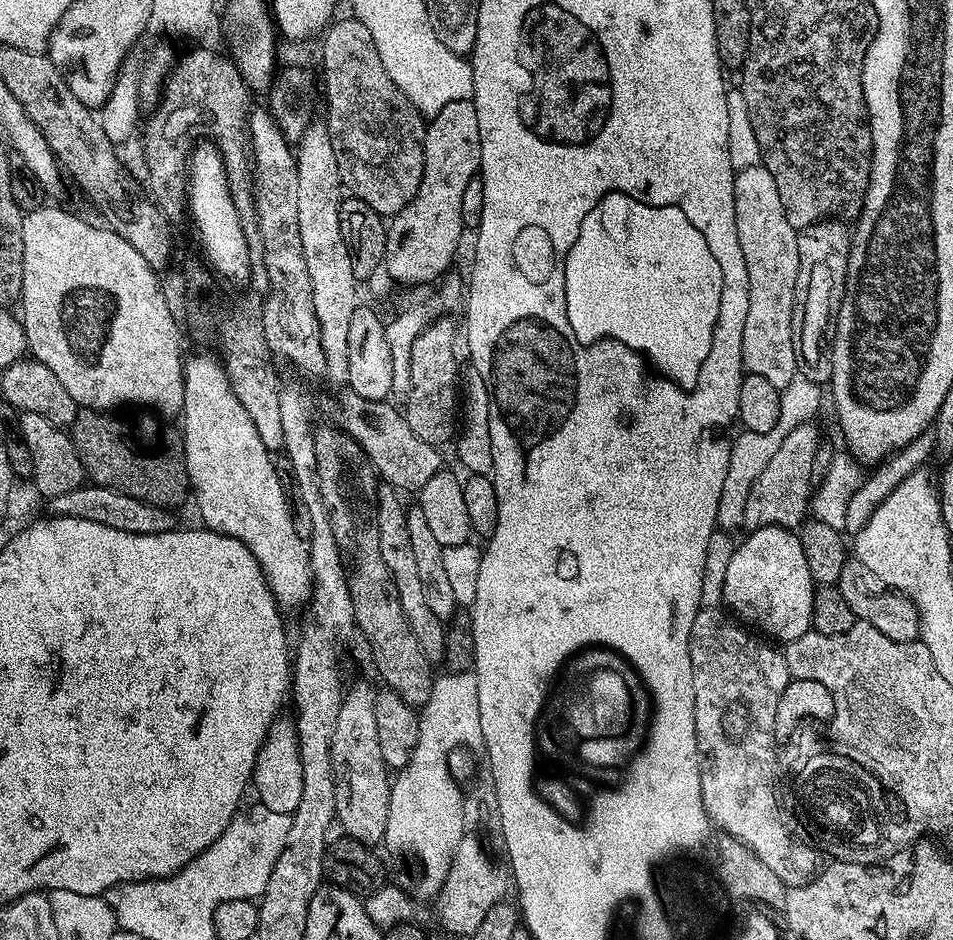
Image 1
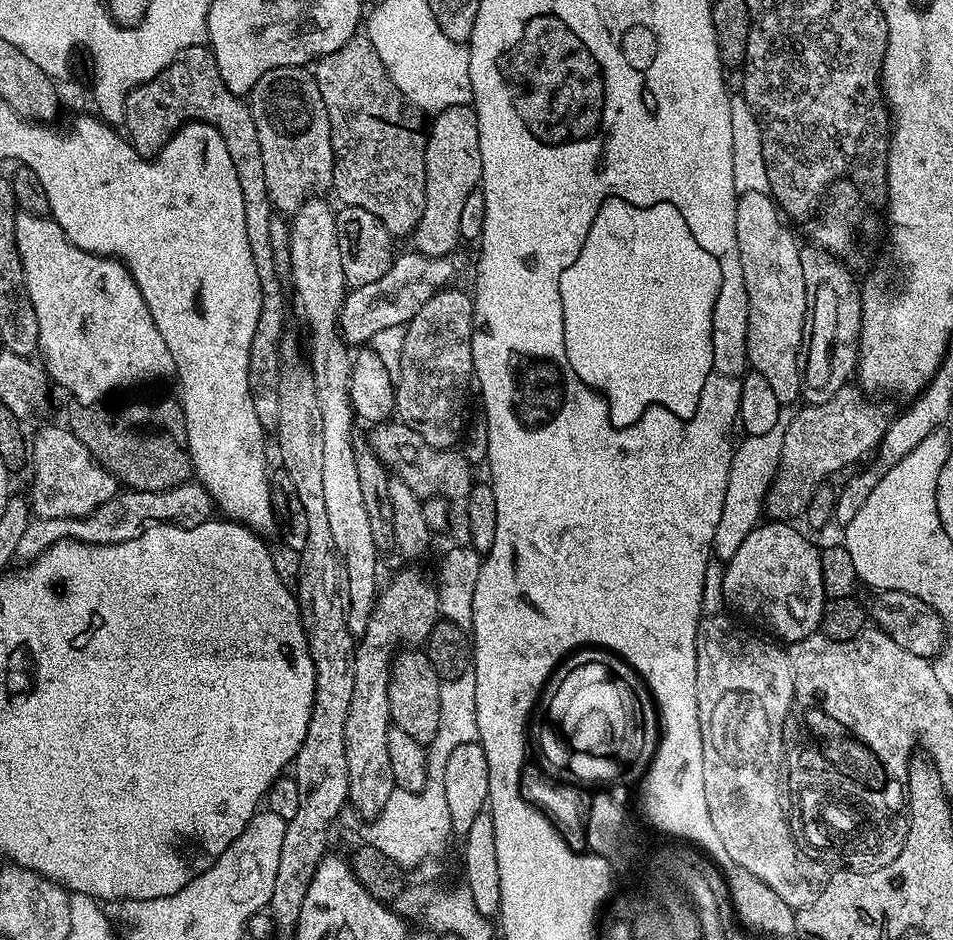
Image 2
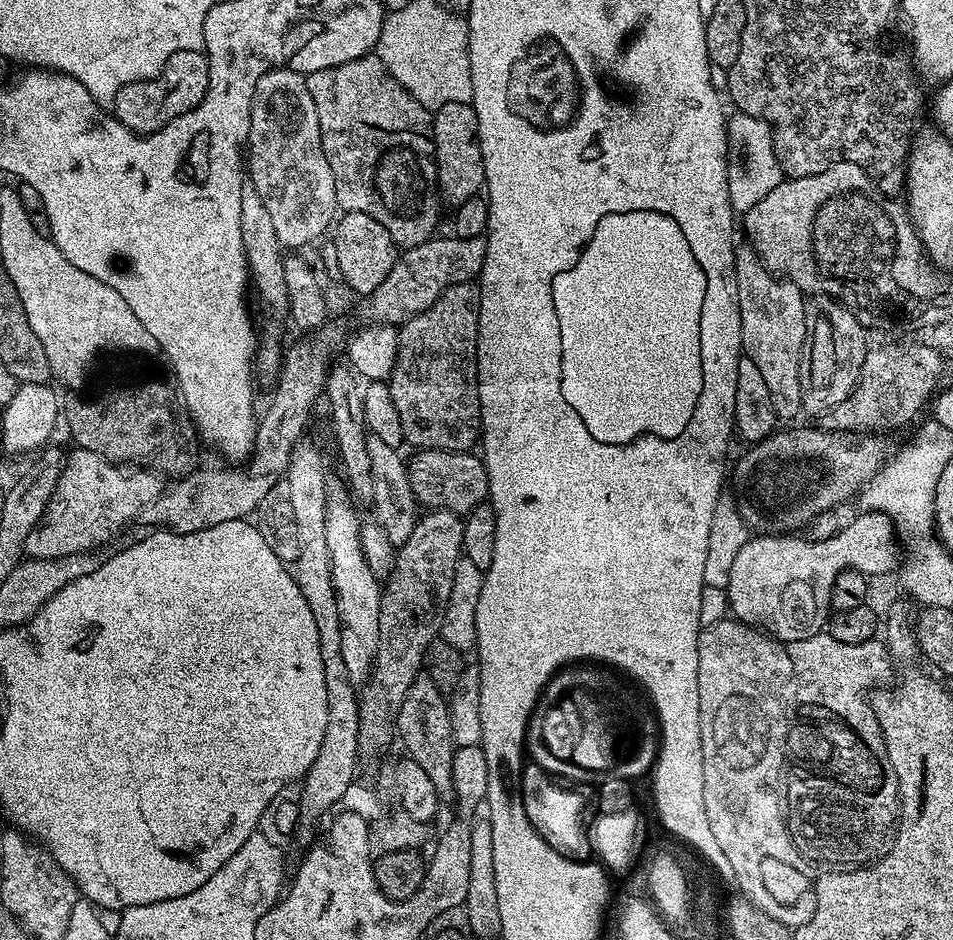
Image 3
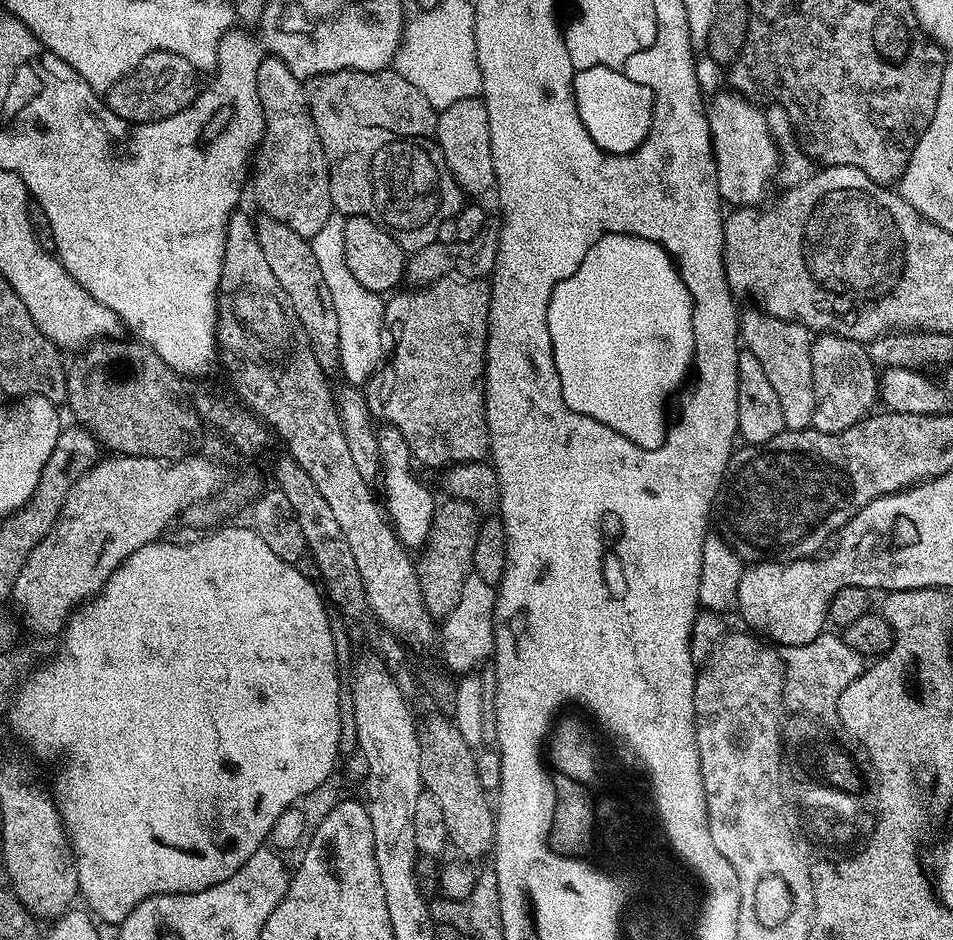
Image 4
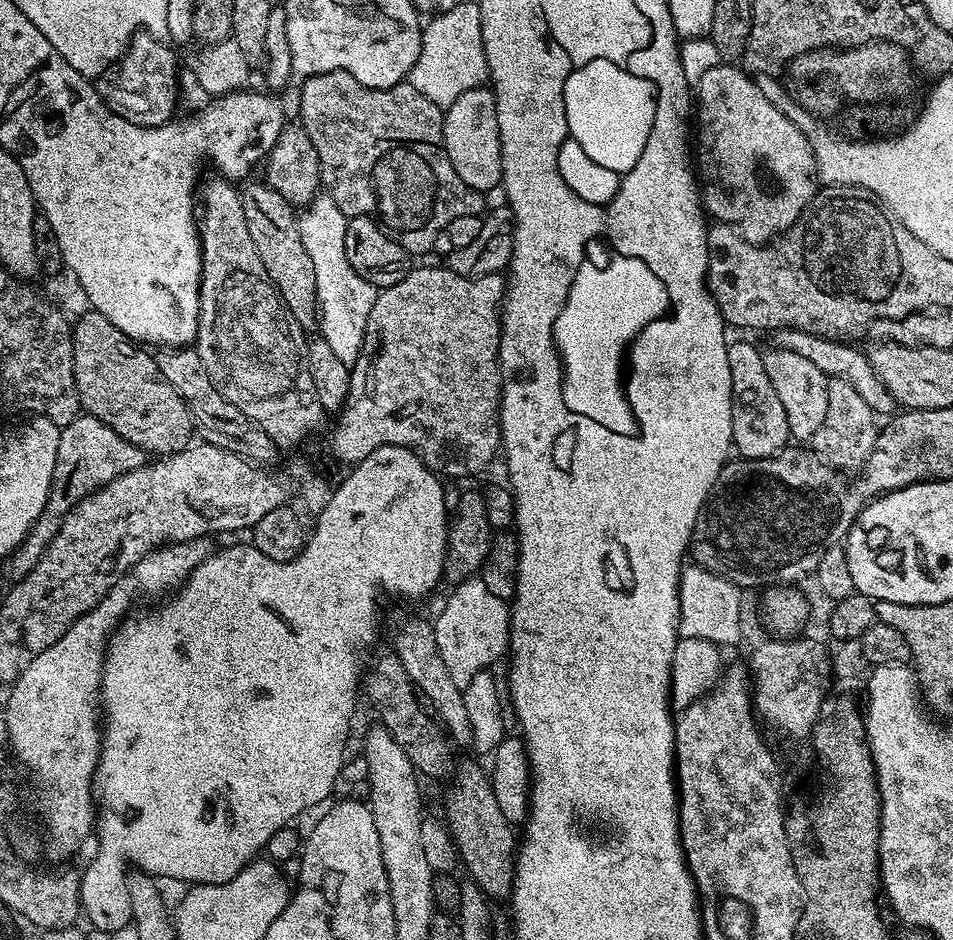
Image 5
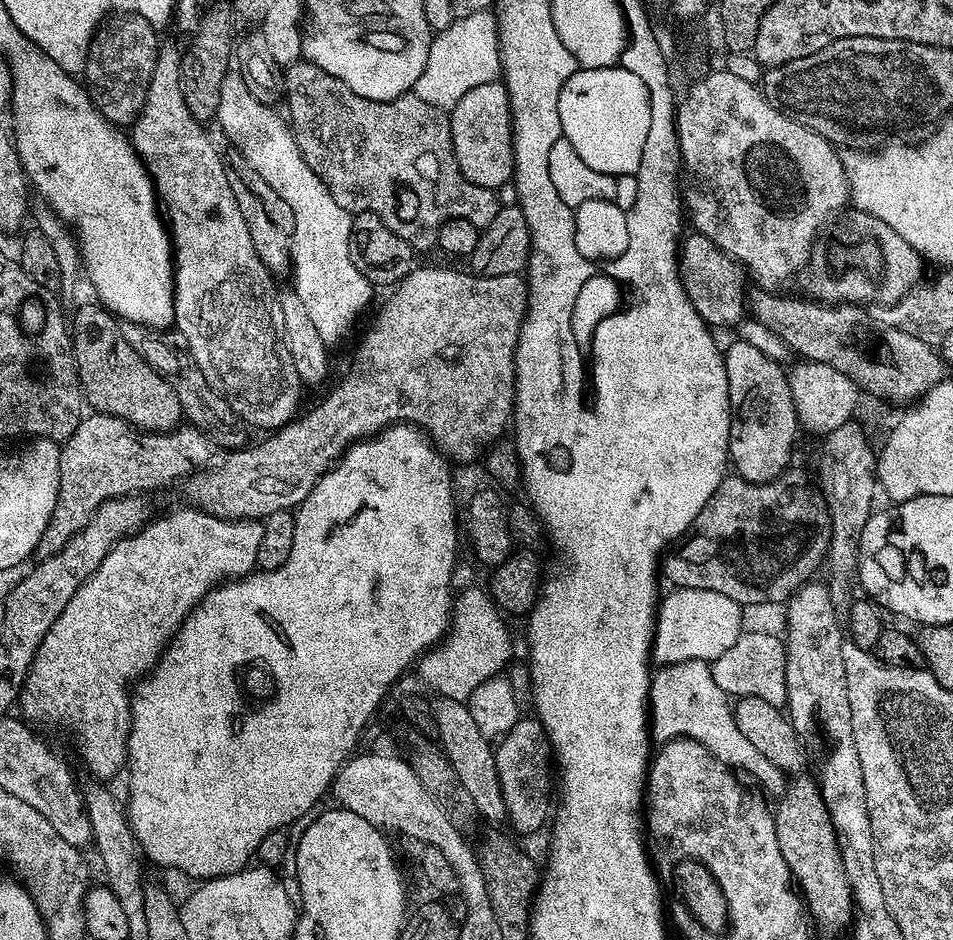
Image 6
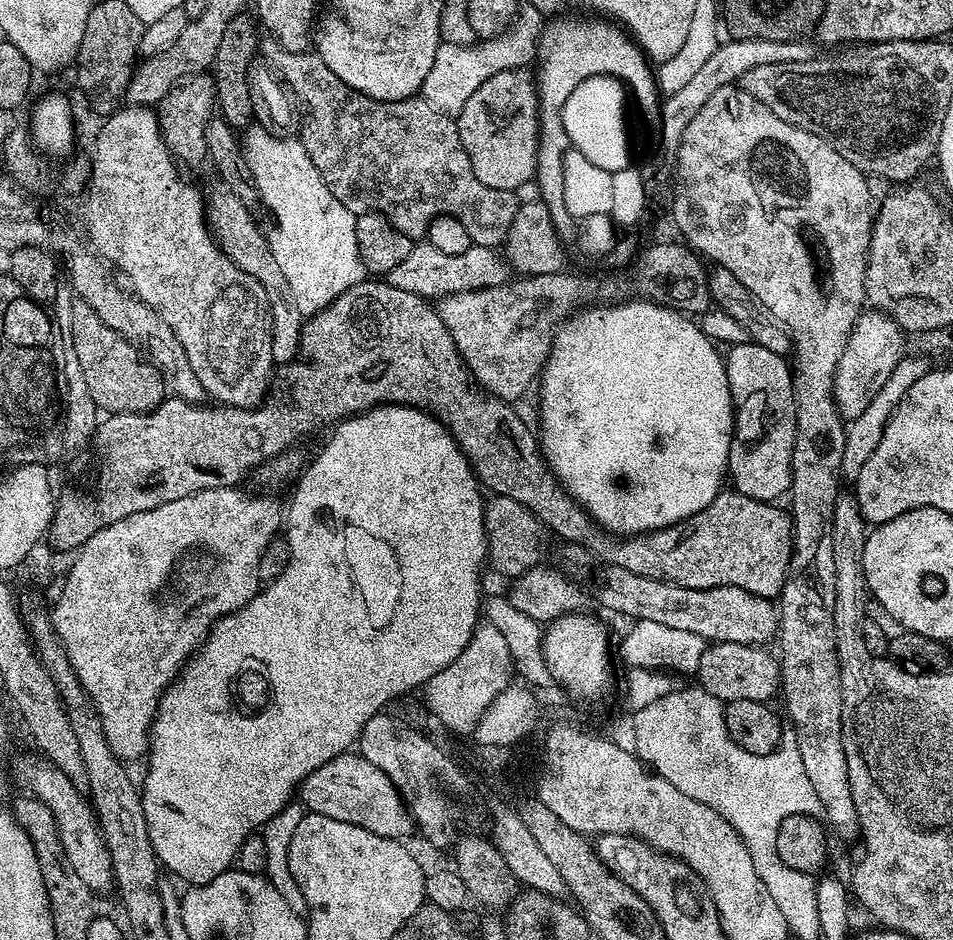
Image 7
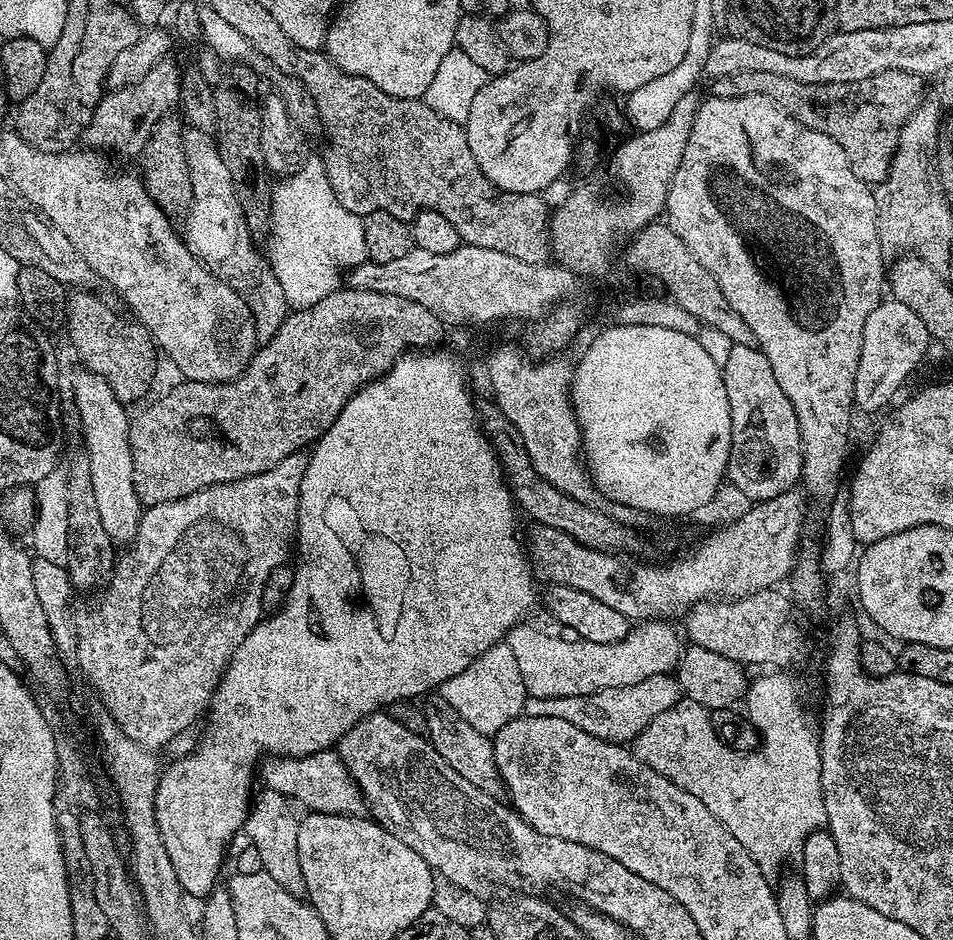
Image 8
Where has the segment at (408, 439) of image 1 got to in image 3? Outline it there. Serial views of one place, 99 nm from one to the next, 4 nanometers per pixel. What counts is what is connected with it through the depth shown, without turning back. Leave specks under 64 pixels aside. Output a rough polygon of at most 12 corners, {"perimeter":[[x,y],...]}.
{"perimeter":[[421,449],[409,461],[423,507],[464,516],[488,497],[471,451]]}

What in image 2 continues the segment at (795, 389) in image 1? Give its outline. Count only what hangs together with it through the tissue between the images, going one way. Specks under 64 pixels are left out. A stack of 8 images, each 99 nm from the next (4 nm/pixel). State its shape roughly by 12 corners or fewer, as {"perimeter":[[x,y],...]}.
{"perimeter":[[745,435],[732,454],[712,551],[734,558],[761,523],[780,466],[775,435]]}

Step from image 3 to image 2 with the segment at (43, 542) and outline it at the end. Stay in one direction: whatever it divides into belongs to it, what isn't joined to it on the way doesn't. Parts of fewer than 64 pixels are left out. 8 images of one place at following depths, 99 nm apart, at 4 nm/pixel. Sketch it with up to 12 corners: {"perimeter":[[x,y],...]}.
{"perimeter":[[64,426],[31,437],[30,508],[88,516],[116,477]]}

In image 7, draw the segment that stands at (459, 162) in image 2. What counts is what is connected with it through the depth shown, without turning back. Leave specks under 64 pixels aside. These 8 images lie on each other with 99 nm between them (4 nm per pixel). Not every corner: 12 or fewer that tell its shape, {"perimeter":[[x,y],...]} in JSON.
{"perimeter":[[486,78],[455,117],[478,182],[516,192],[536,174],[538,84]]}

